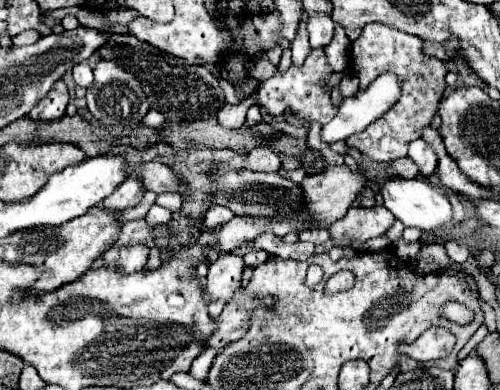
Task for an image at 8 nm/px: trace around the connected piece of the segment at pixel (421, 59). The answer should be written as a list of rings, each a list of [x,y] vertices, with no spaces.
[[[367,24],[357,40],[351,42],[351,62],[355,66],[355,76],[359,78],[359,90],[367,90],[367,86],[377,78],[377,74],[391,72],[399,78],[403,86],[403,94],[395,106],[383,118],[375,120],[361,134],[355,134],[347,140],[349,146],[361,150],[361,154],[377,160],[377,162],[393,162],[395,158],[407,156],[407,146],[411,140],[421,136],[421,130],[431,122],[439,100],[447,88],[445,74],[449,72],[451,60],[441,60],[435,56],[427,56],[423,52],[425,42],[413,34],[399,32],[385,24]]]

